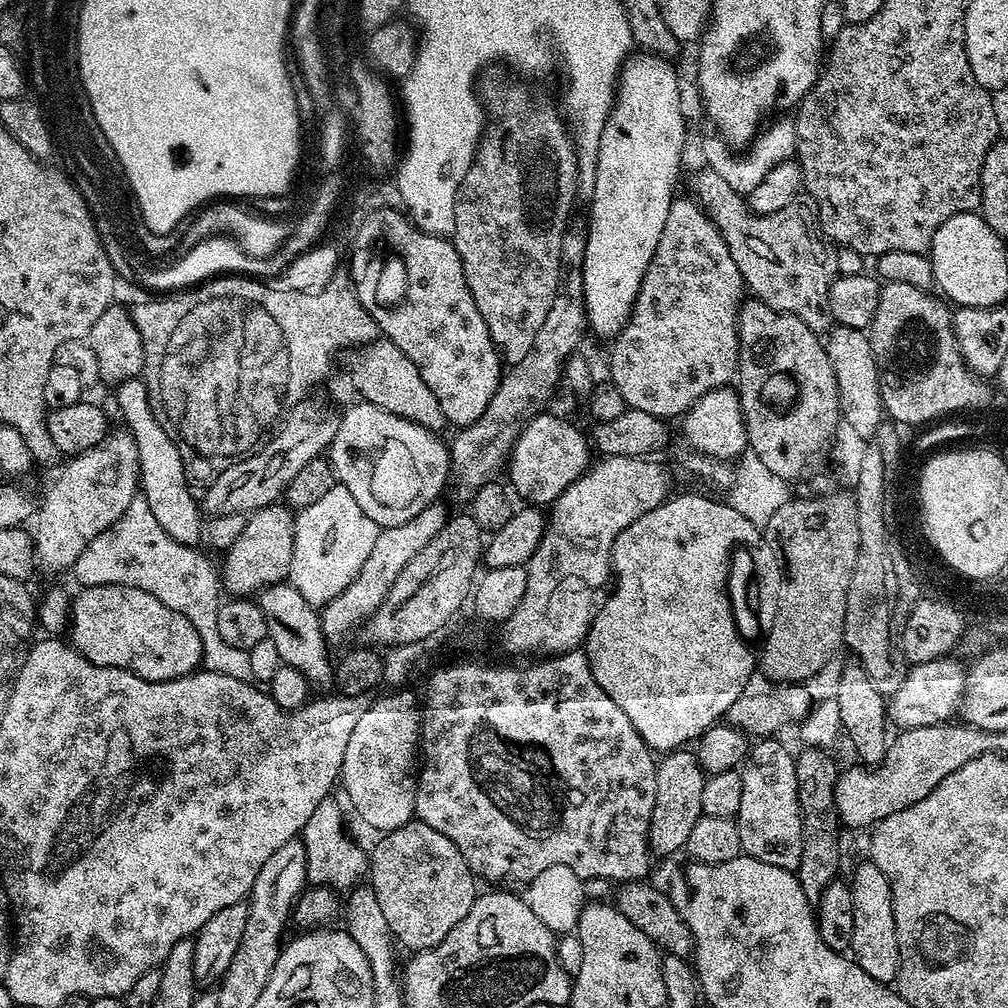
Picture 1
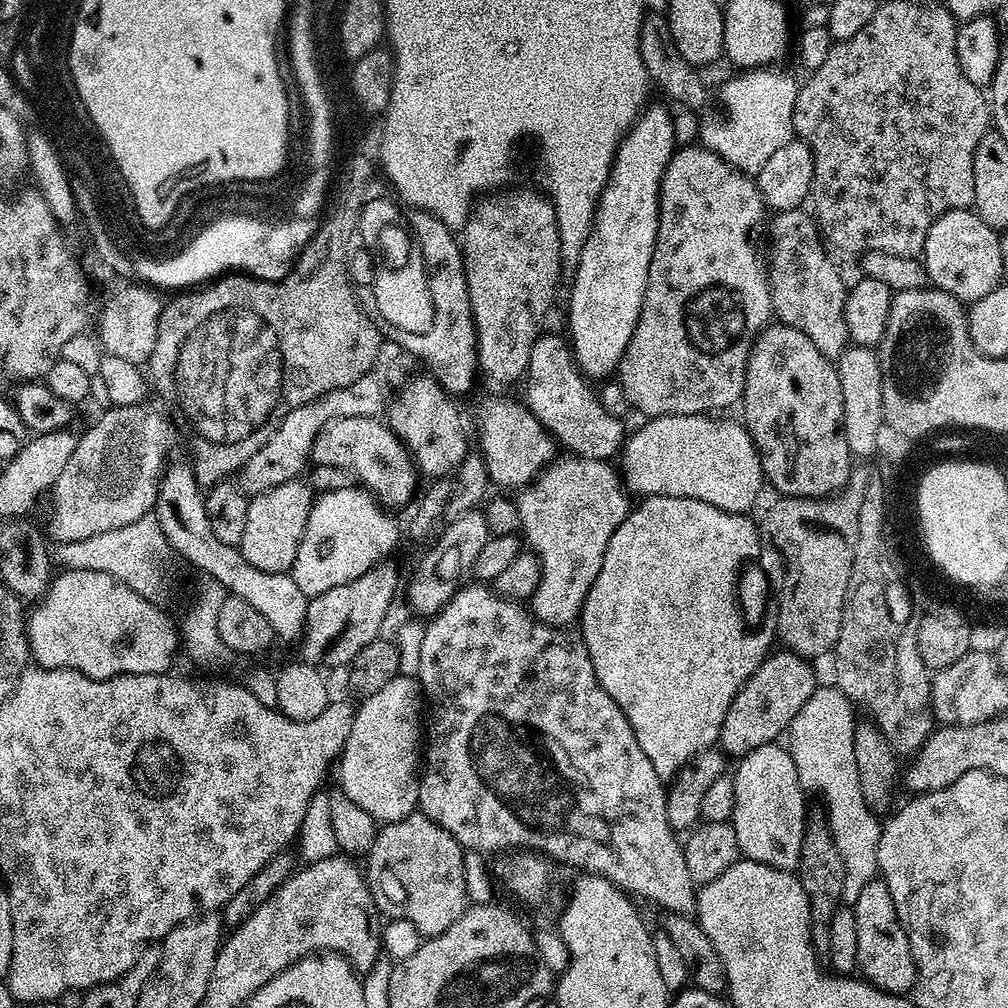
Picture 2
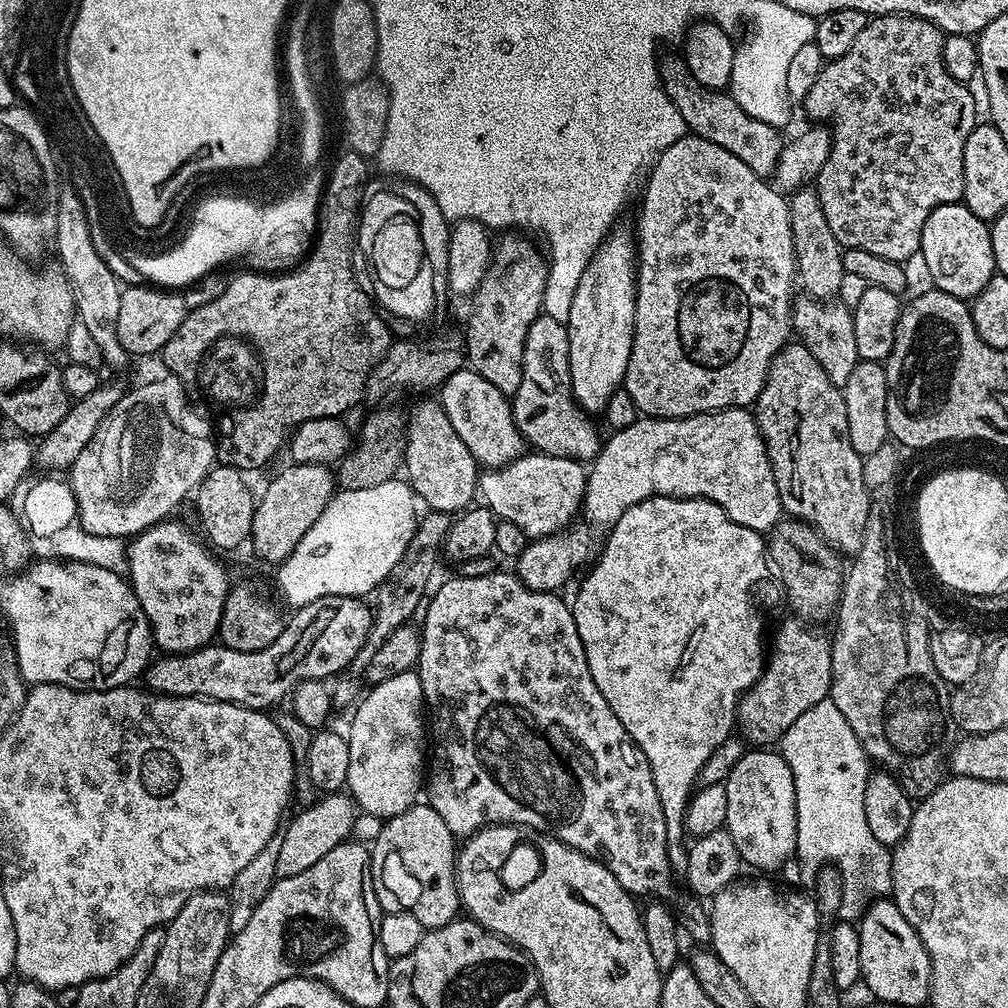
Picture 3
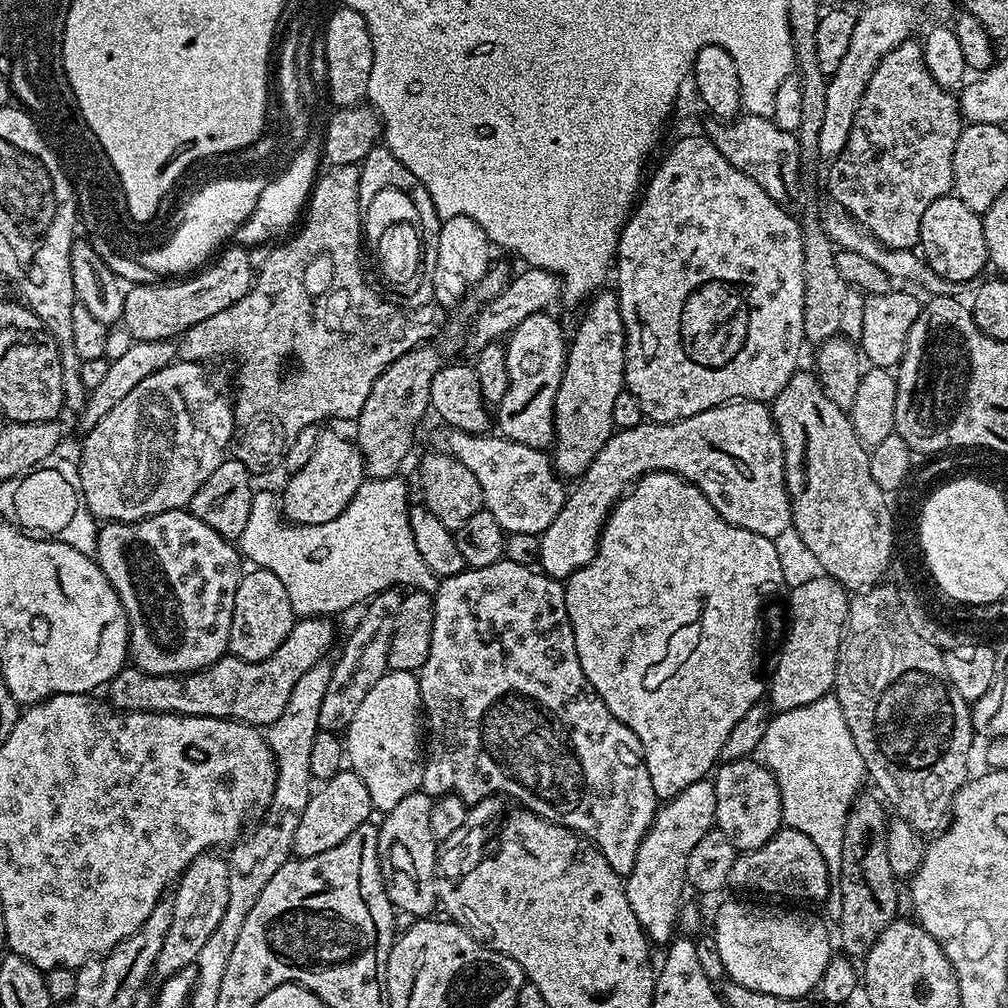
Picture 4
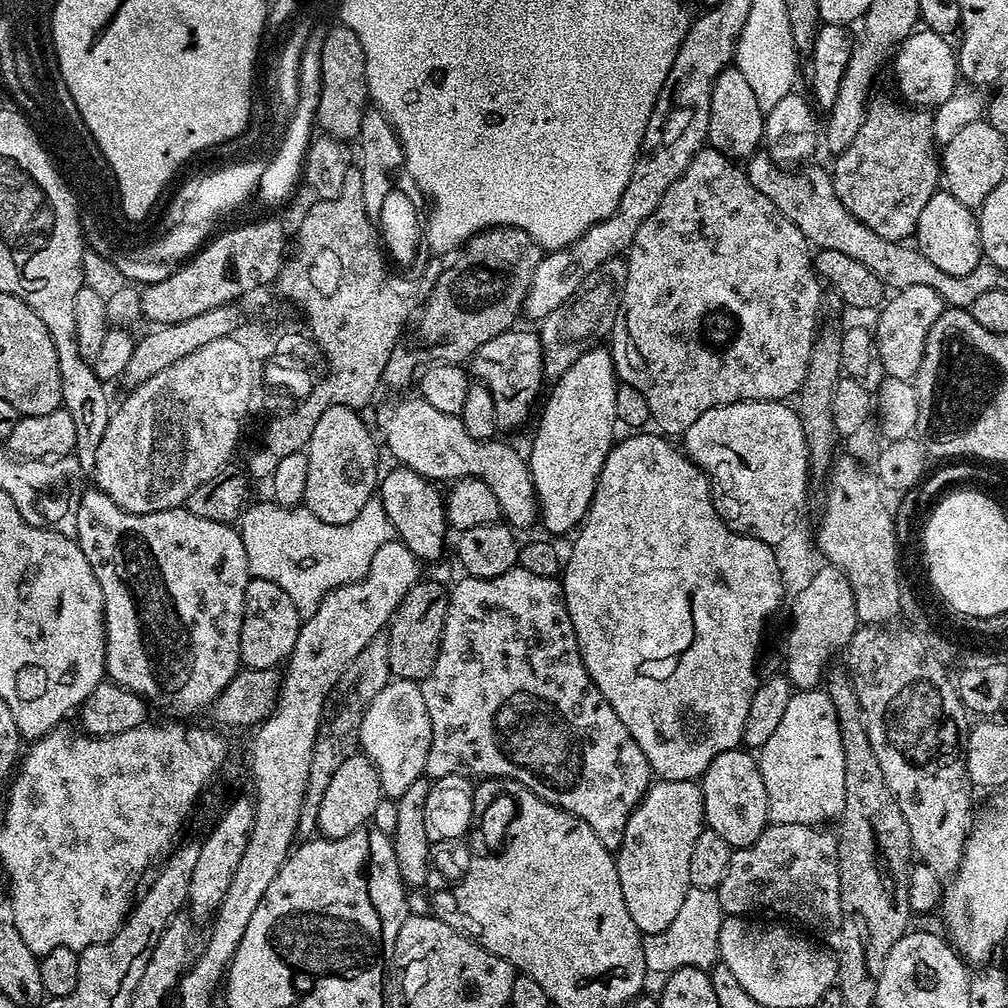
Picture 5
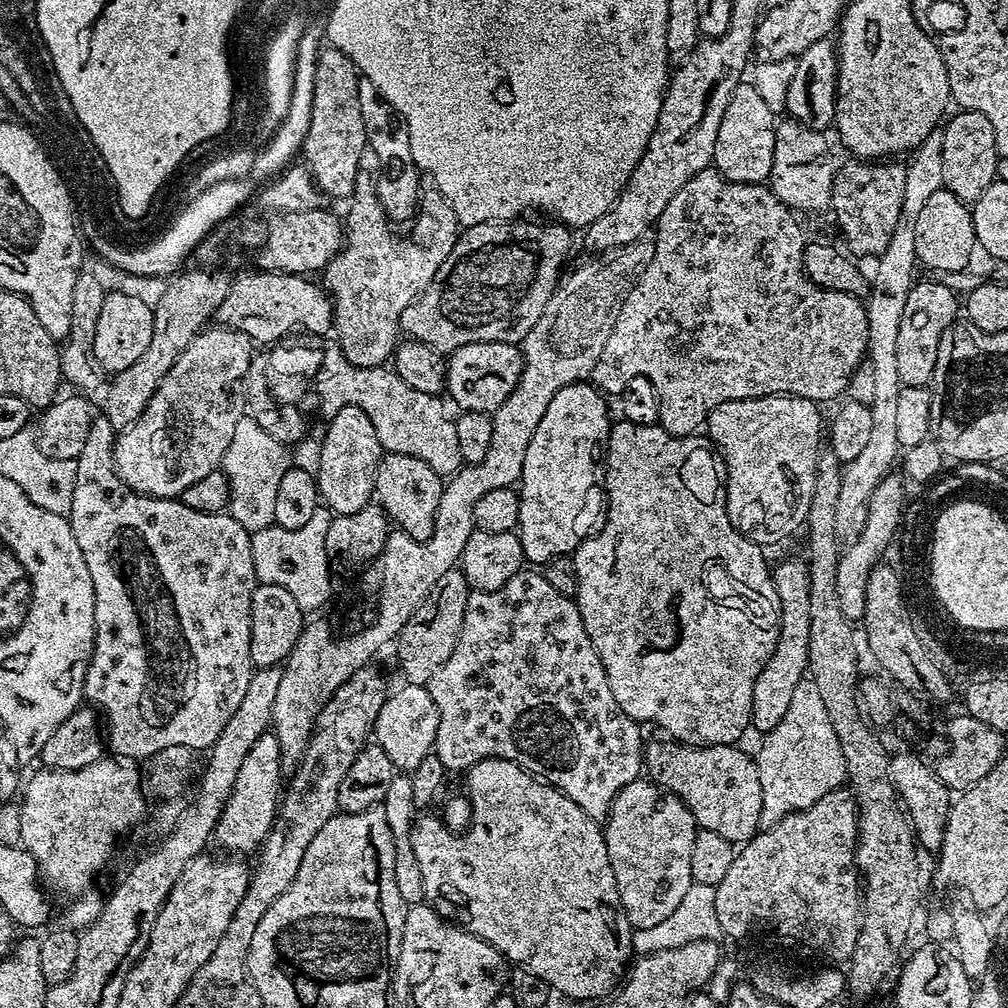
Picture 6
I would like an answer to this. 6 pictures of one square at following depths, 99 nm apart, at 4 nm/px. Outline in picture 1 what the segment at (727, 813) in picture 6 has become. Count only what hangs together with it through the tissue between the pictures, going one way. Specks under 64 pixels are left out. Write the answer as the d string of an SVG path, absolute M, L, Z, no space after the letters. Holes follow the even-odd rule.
M760 738L751 745L743 765L742 802L734 817L738 826L740 851L745 856L770 862L787 872L796 872L802 856L802 818L799 816L796 756L776 738Z

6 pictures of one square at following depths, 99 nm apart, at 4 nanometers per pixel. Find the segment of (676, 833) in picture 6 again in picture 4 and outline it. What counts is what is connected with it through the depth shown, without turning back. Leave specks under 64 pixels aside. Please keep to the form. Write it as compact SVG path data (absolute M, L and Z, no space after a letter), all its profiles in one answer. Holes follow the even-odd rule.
M705 778L694 782L694 786L686 786L686 790L657 807L654 822L646 838L642 838L642 846L638 846L638 858L634 870L624 880L624 889L630 910L634 910L634 918L638 918L638 926L642 926L644 935L653 945L667 945L677 935L685 899L686 862L690 850L702 842L707 832L713 831L717 806L716 785L711 779Z

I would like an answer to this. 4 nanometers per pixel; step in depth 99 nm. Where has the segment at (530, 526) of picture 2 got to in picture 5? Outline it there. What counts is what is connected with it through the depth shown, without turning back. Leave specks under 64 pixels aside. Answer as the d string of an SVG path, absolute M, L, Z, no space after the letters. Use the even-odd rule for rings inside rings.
M412 394L389 410L384 420L384 440L397 465L414 470L427 480L455 482L461 478L475 478L486 482L486 486L490 486L498 498L501 517L513 529L521 530L537 523L536 490L525 453L503 444L500 438L470 438L459 416L442 414L442 410L430 406L430 402L421 400L419 395Z

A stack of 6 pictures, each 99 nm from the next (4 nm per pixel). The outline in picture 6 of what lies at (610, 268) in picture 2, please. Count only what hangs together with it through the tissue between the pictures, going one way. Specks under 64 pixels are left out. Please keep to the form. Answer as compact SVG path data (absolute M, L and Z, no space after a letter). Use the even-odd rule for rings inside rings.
M592 382L562 386L554 394L542 422L538 422L530 446L526 446L526 458L522 461L522 474L518 481L518 535L522 542L524 559L529 565L543 566L559 556L571 556L583 540L596 531L605 511L605 495L602 477L604 457L608 446L608 433L613 421L608 420L608 404L605 393Z

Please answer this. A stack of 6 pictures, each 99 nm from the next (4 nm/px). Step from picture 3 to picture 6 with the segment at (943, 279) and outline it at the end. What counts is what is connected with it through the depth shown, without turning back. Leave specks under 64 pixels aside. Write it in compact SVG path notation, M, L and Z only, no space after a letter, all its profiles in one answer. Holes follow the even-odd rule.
M945 187L939 188L929 200L922 205L922 211L914 222L914 250L917 261L928 268L933 268L936 274L941 272L963 272L969 267L972 260L972 251L977 251L978 245L974 234L974 222L972 221L972 209L965 201L959 200L954 194L950 194Z

